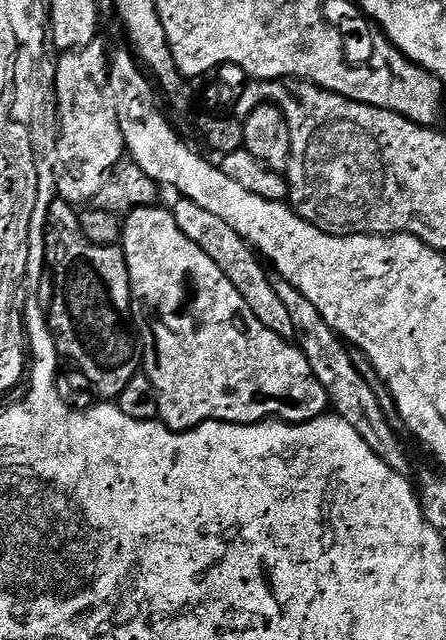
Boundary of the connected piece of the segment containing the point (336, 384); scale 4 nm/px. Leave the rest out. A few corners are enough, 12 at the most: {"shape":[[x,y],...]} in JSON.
{"shape":[[292,283],[273,288],[334,412],[393,471],[401,437],[346,342]]}

